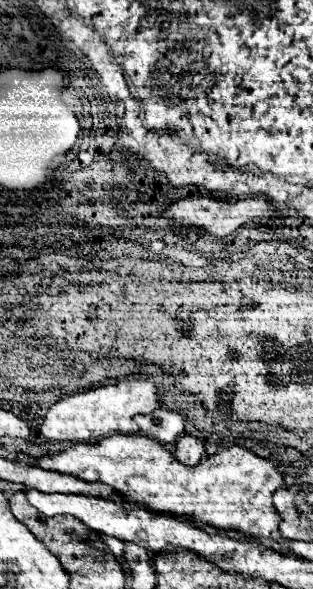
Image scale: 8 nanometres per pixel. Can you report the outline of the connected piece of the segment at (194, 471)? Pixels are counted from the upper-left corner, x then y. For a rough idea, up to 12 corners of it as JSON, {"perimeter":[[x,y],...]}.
{"perimeter":[[116,434],[26,464],[104,482],[132,504],[200,516],[296,550],[276,466],[230,446],[184,466]]}

